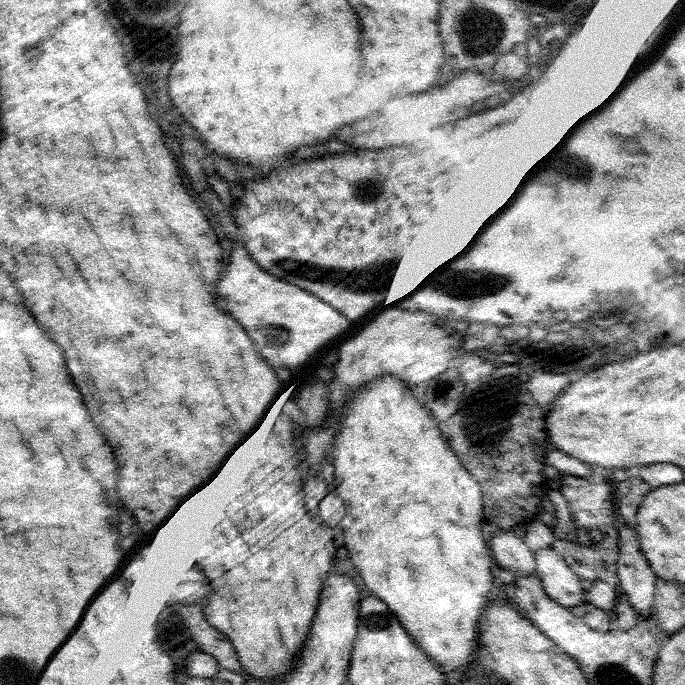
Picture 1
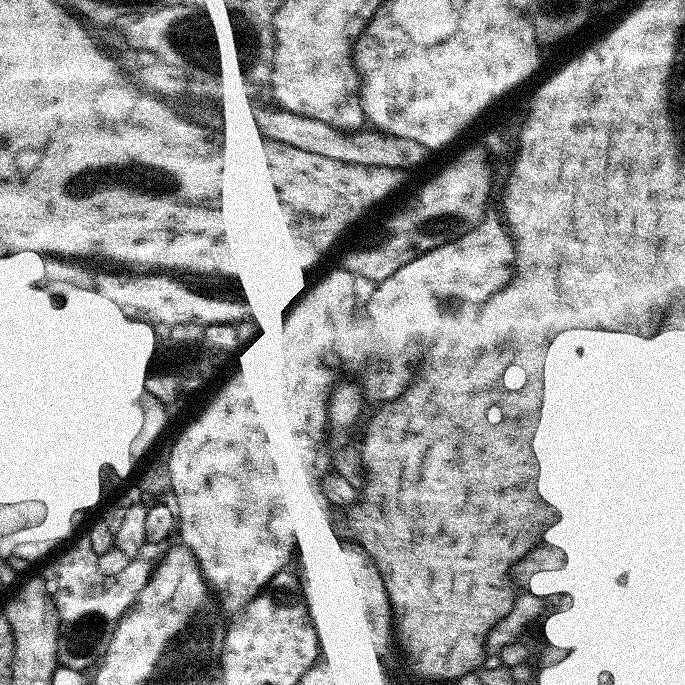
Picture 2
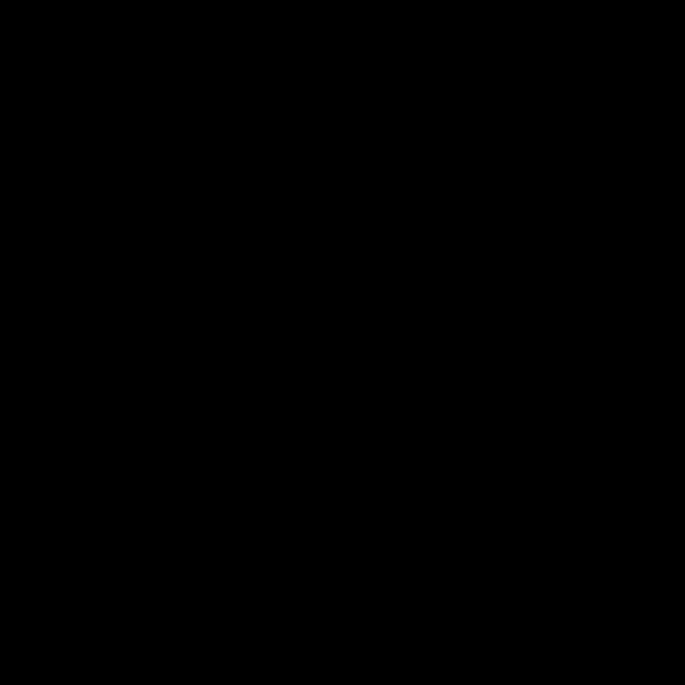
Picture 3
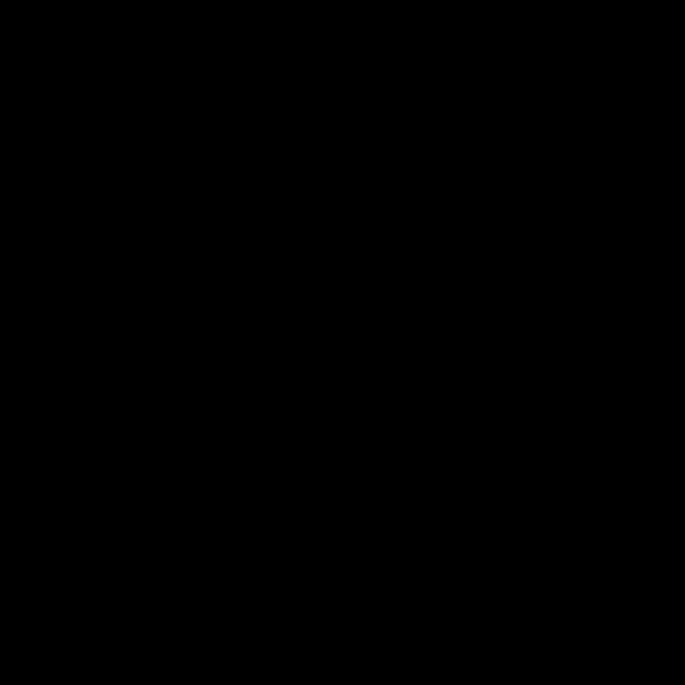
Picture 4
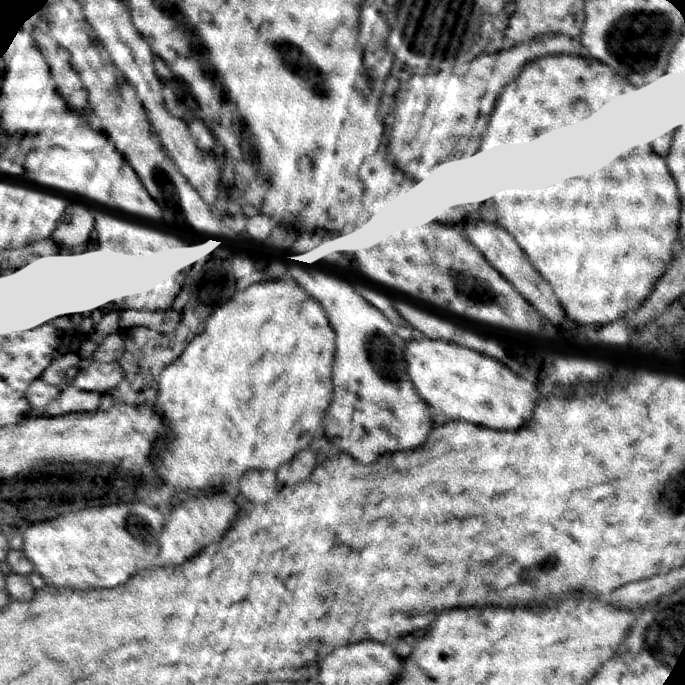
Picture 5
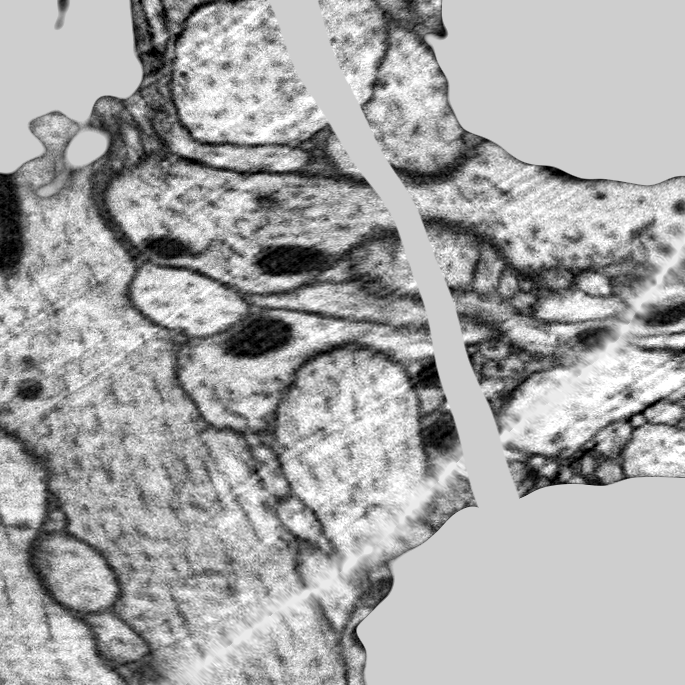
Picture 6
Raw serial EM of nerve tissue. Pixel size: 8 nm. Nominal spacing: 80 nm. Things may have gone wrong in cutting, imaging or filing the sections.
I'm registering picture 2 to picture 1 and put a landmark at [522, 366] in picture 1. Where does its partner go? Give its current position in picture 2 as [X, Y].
[178, 371]

